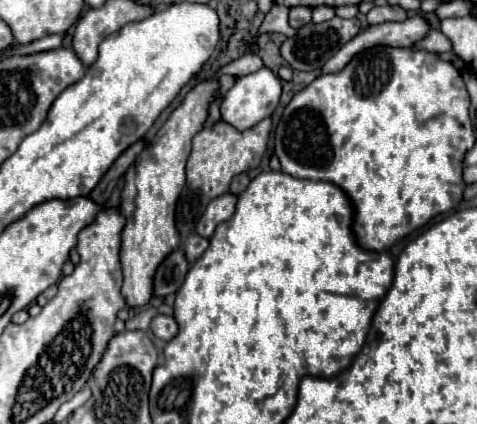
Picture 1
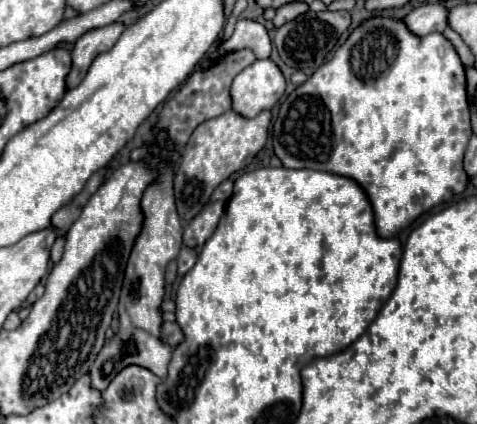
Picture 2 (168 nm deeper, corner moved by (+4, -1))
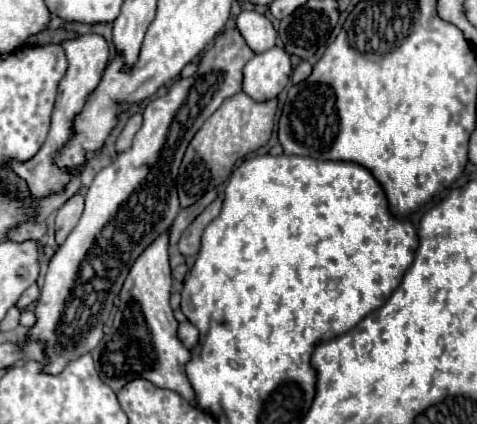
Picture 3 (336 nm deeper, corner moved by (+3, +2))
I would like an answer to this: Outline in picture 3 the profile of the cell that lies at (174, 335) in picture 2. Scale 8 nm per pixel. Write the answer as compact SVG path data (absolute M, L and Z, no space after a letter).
M180 323L180 327L178 327L178 337L180 337L180 341L184 343L184 347L188 347L188 349L192 349L196 343L198 343L198 329L192 325L192 323Z

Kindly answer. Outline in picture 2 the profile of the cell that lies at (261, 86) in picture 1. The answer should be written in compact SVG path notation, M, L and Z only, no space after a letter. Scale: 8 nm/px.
M255 60L233 80L233 112L243 118L255 118L259 112L271 110L283 92L285 78L277 64L271 60Z

